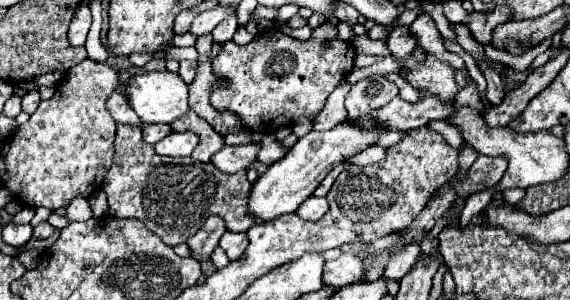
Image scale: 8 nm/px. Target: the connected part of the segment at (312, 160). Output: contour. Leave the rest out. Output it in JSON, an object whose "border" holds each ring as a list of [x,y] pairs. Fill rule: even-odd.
{"border":[[[345,120],[327,132],[309,132],[307,136],[299,138],[291,150],[287,150],[287,154],[285,154],[285,158],[281,158],[281,162],[273,162],[273,166],[269,166],[259,176],[259,180],[253,184],[251,198],[249,198],[249,214],[255,214],[263,222],[267,222],[281,214],[295,212],[301,206],[301,202],[307,200],[315,192],[315,188],[323,182],[323,178],[335,166],[343,164],[345,160],[363,152],[365,148],[375,146],[379,136],[383,136],[387,132],[389,132],[389,128],[385,124],[375,122],[375,124],[363,128],[361,124],[357,124],[353,120]]]}

